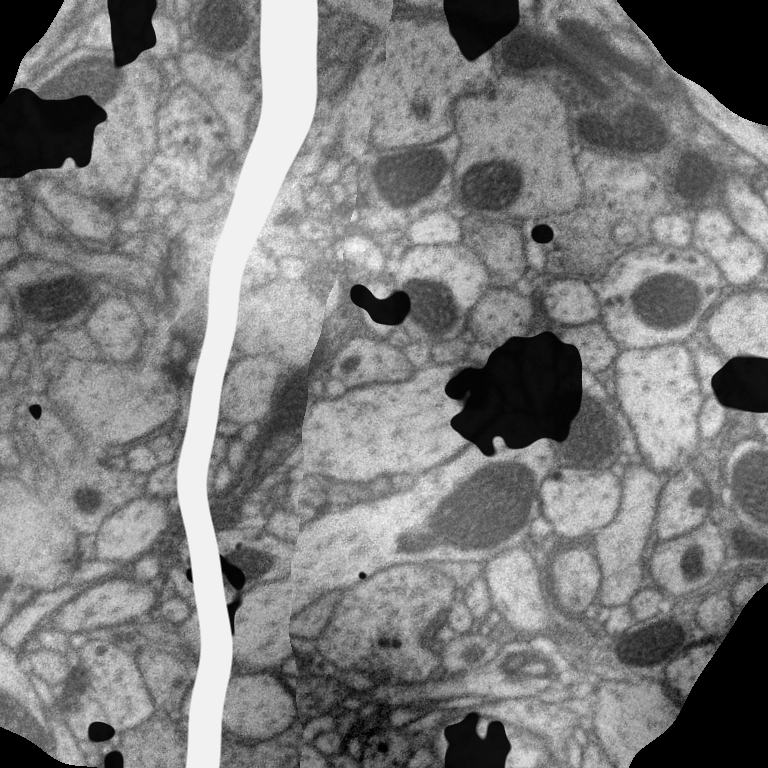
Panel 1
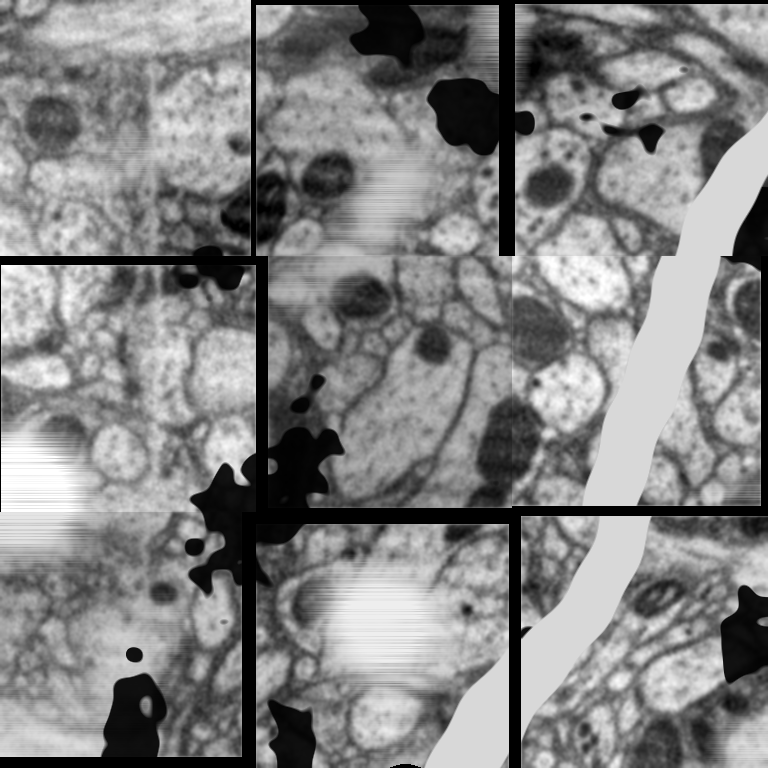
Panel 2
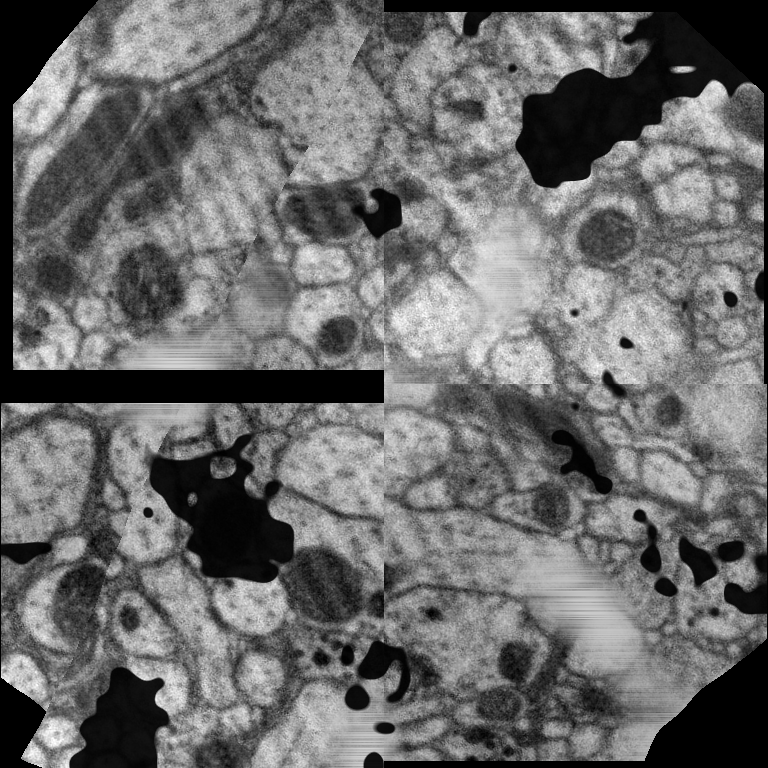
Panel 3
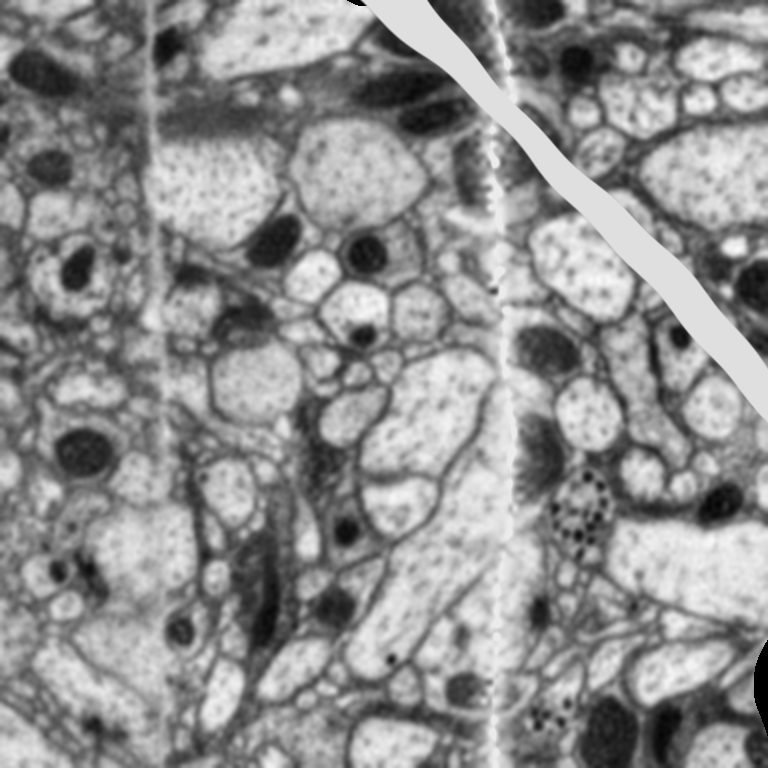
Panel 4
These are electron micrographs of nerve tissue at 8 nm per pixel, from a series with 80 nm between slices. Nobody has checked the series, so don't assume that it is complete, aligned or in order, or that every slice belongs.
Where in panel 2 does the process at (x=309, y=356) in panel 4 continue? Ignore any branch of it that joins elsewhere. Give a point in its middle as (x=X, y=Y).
(x=322, y=323)

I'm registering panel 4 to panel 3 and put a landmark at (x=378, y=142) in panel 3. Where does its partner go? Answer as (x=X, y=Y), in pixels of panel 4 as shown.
(x=188, y=235)

